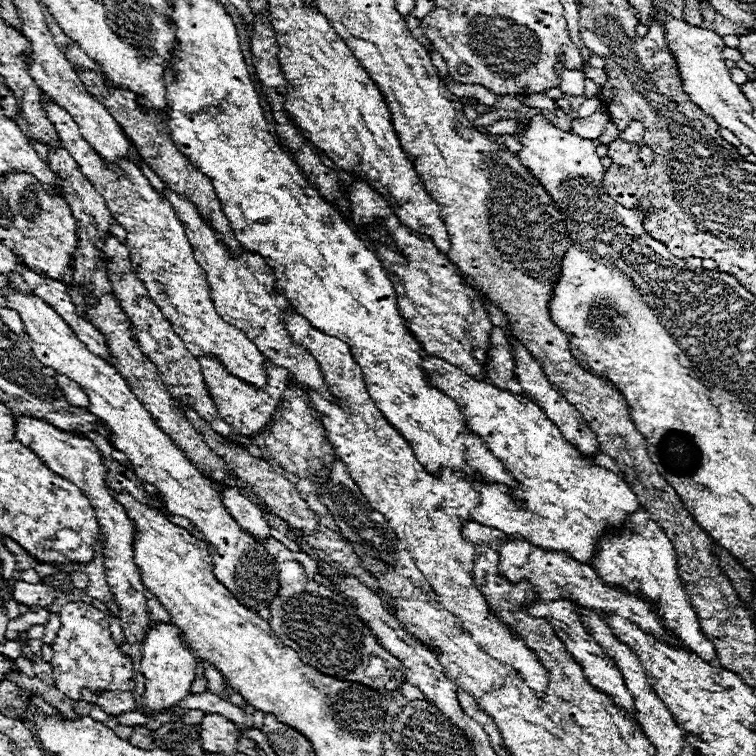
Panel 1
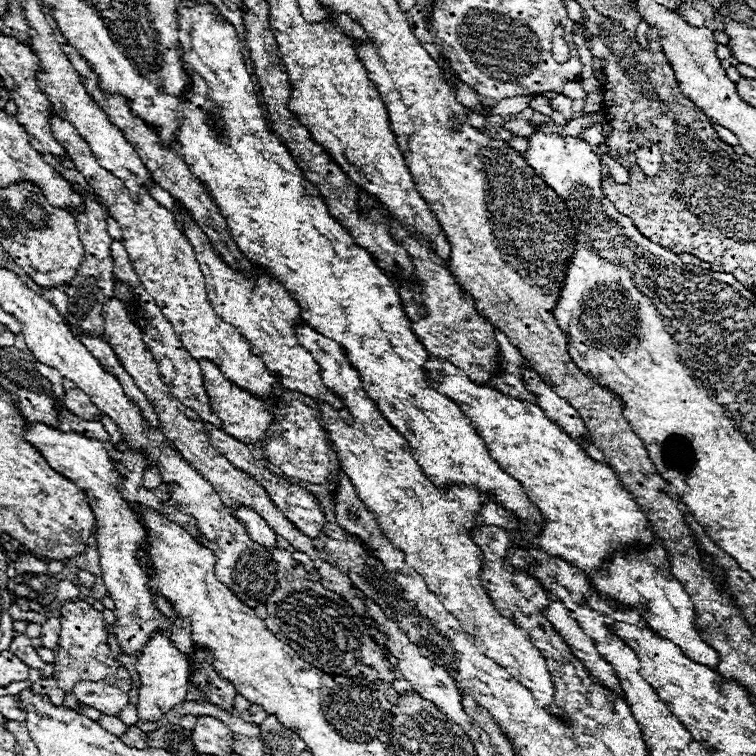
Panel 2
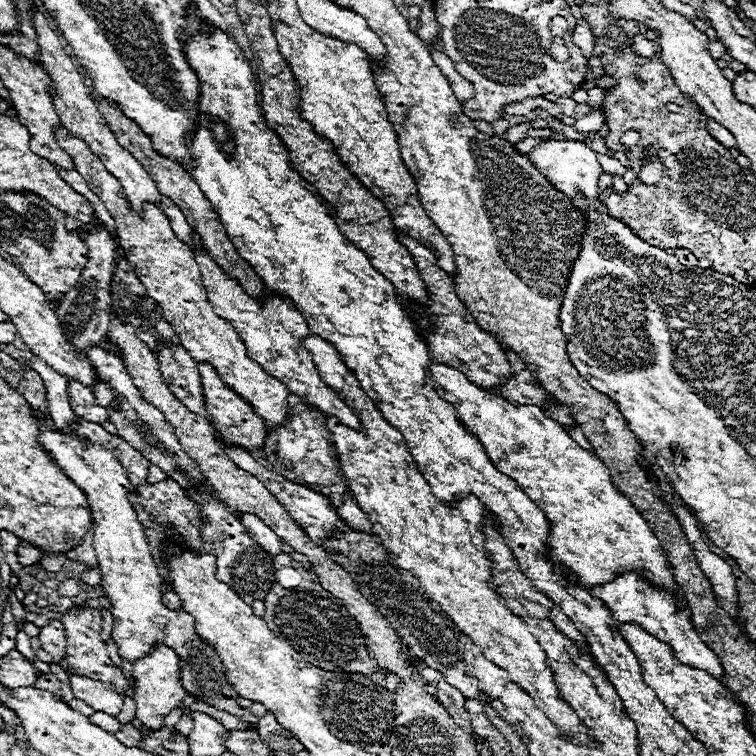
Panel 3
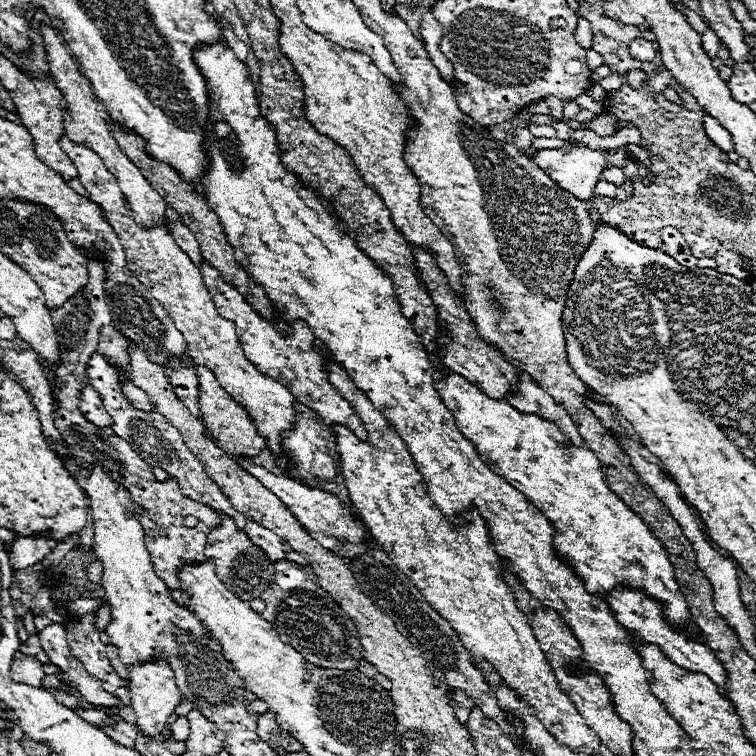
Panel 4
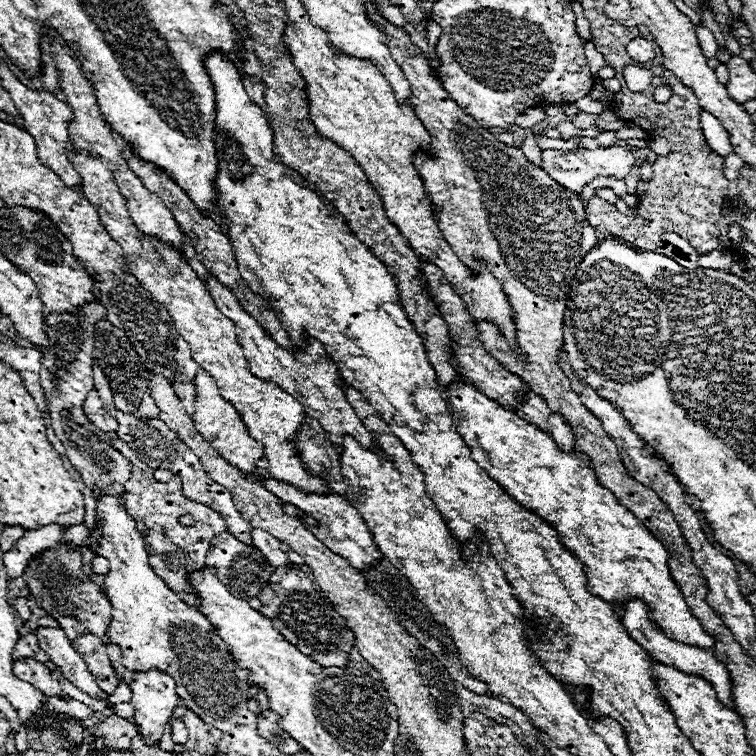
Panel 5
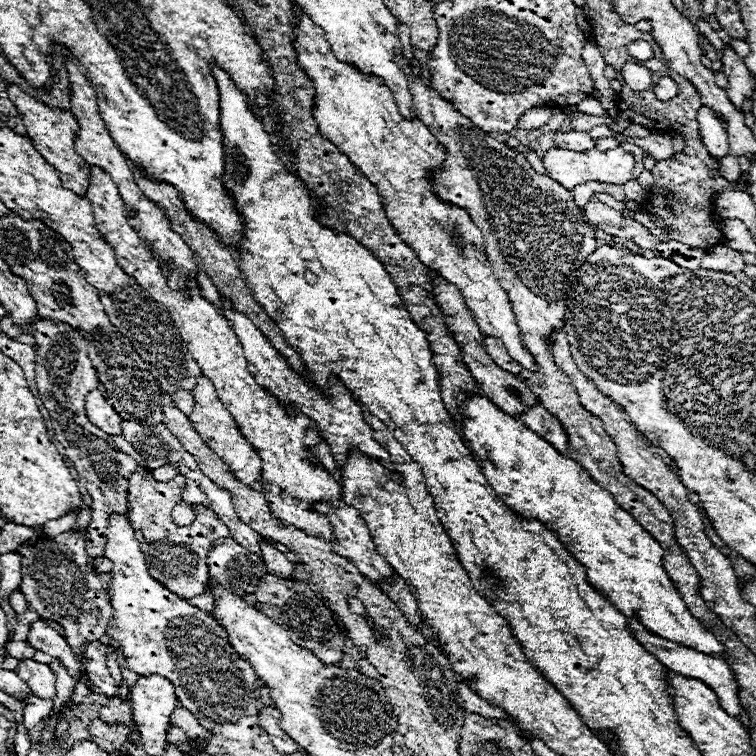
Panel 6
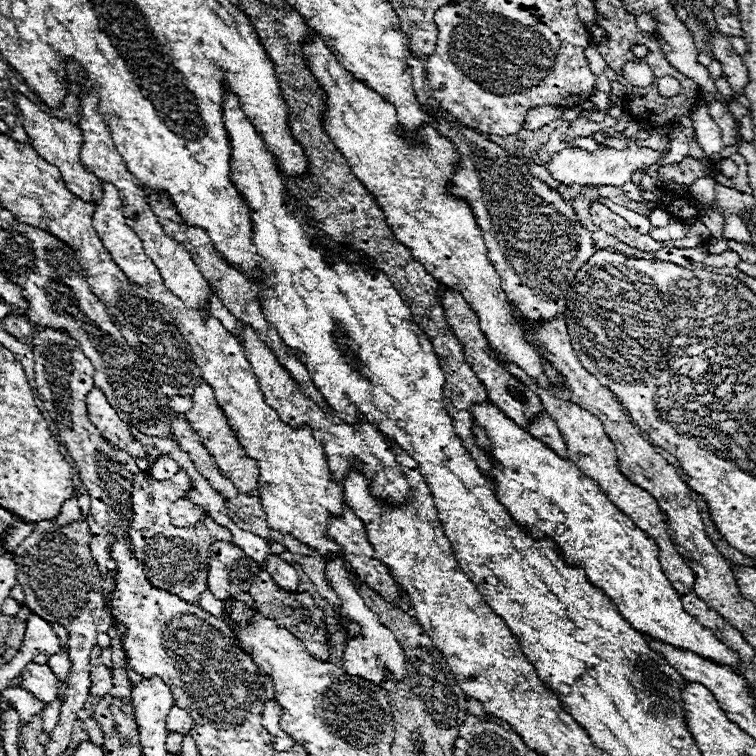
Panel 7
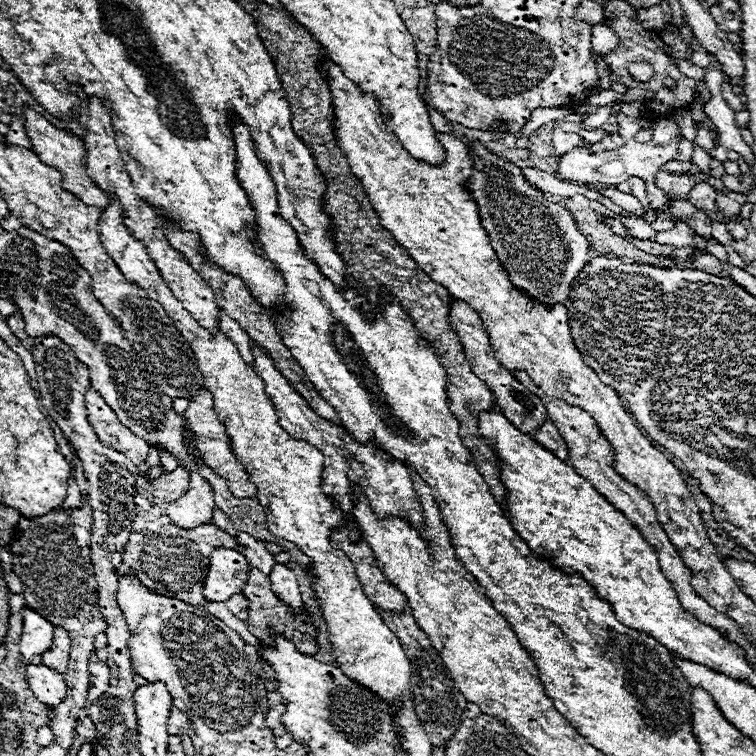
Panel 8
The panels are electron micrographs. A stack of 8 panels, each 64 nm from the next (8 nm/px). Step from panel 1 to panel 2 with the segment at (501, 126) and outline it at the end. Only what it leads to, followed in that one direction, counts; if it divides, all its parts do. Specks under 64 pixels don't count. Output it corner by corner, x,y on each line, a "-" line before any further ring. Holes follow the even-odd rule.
510,120
510,122
506,122
504,126
502,126
504,130
510,130
514,136
518,136
518,138
524,138
524,136
530,136
532,132
534,132
534,126
530,126
526,120

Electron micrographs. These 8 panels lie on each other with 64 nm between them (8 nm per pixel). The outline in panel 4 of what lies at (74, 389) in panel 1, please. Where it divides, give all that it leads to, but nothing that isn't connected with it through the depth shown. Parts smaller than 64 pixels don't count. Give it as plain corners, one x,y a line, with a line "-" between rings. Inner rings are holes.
92,386
82,388
80,398
78,398
78,410
82,412
82,416
86,416
86,420
90,420
98,428
112,426
112,418
108,416
98,392

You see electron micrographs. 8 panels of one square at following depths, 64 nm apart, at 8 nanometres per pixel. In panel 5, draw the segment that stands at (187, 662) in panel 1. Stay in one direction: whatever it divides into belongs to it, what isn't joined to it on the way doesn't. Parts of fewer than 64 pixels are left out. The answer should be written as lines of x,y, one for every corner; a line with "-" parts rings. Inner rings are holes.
148,670
134,672
134,680
130,684
134,706
134,722
146,744
158,744
164,726
170,722
174,708
180,704
180,696
176,694
176,682
168,672

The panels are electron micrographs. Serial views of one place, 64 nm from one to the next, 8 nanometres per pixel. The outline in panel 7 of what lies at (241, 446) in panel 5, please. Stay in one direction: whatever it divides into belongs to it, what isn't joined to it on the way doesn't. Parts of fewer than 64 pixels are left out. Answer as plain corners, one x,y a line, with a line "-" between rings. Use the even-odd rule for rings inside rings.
202,382
194,390
194,394
192,394
192,410
186,412
184,416
190,422
190,426
198,432
198,436
200,436
202,444
206,446
206,450
210,450
210,454
216,458
216,464
218,464
220,472
226,474
230,480
234,480
234,486
240,492
250,494
256,488
256,480
258,480
258,472
260,472
258,462
254,458
246,456
246,450
240,446
238,438
234,436
224,410
216,402
216,396
214,396
214,390
210,388
210,384

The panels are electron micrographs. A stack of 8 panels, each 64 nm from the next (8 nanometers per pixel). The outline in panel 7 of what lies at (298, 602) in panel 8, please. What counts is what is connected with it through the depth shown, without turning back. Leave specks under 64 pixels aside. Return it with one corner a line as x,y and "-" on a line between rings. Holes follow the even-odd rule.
270,554
266,560
266,570
270,572
270,576
276,580
276,584
288,592
298,592
298,574
296,570
282,560
278,554

